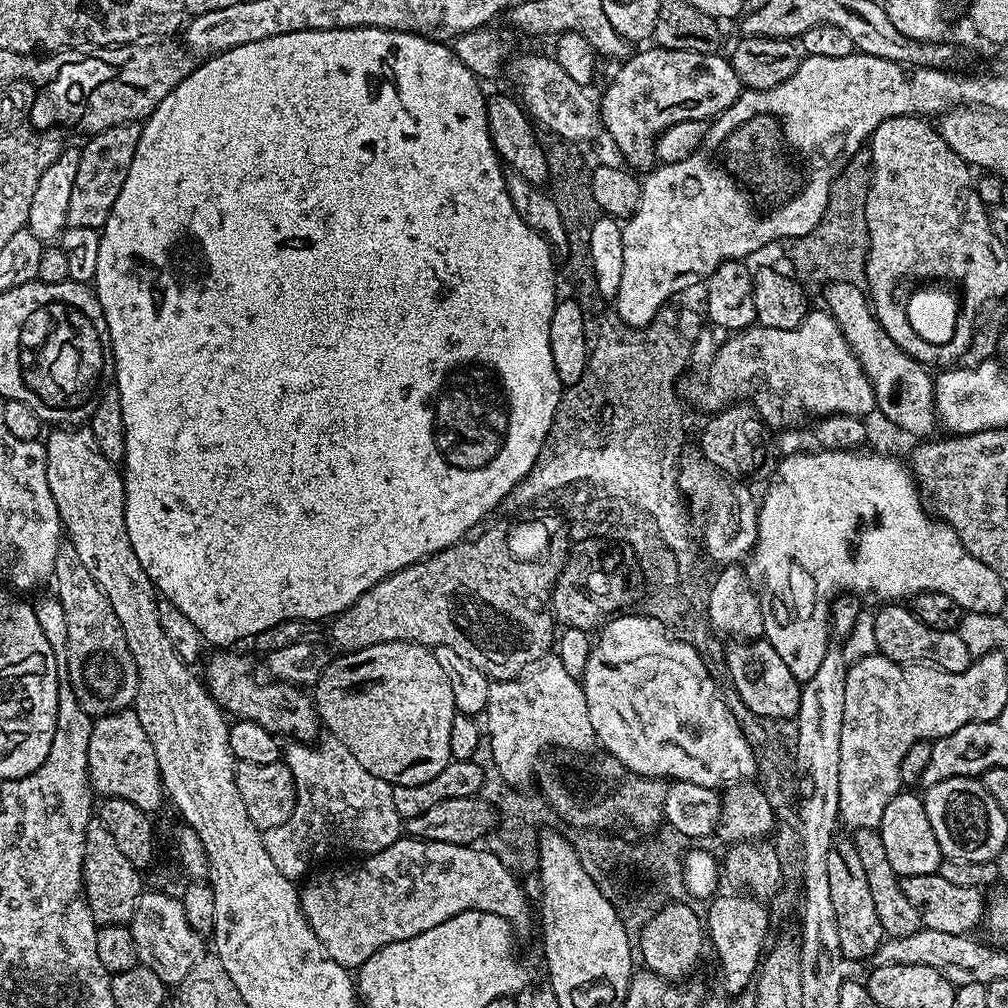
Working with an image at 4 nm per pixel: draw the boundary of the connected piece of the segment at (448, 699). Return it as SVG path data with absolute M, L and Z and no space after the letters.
M391 640L381 644L371 644L365 648L360 648L357 652L346 652L329 659L328 665L324 668L324 673L318 678L314 686L314 703L316 714L320 717L320 723L325 729L329 728L331 735L340 741L358 762L370 774L382 778L388 784L393 786L418 786L422 782L430 782L430 778L436 777L441 770L446 770L446 766L452 760L450 754L450 726L454 723L454 718L458 715L456 703L454 702L454 690L450 690L450 681L446 679L446 674L442 671L442 665L439 664L438 658L434 658L432 648L422 645L413 644L410 640Z

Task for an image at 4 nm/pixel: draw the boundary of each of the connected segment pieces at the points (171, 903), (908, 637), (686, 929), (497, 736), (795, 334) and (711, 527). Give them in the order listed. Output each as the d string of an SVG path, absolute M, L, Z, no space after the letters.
M157 890L141 891L140 901L134 910L130 927L134 934L136 959L143 967L154 970L166 986L178 986L194 970L194 962L206 955L205 937L199 936L186 922L186 910L180 899L170 897Z
M888 602L881 608L884 609L874 615L874 642L879 655L899 664L931 664L944 672L965 672L972 664L974 657L966 650L959 631L934 630L934 626L919 620L911 607L900 602Z
M669 902L662 906L638 935L638 956L644 959L643 967L665 982L687 981L684 979L700 960L700 951L706 948L705 921L690 905L688 902Z
M556 654L549 655L539 666L533 667L527 674L521 674L514 680L489 683L487 716L486 742L494 754L494 766L498 766L502 778L506 778L506 782L515 788L523 789L528 786L524 784L530 783L531 780L533 783L532 763L536 760L536 748L548 748L553 744L554 747L565 748L568 752L588 754L584 752L590 751L592 747L595 749L598 744L594 730L590 726L590 710L586 710L584 685L577 677L566 674L566 666L562 666L559 655Z
M826 310L809 311L804 320L798 326L794 326L790 330L778 330L777 328L761 328L753 326L744 329L743 332L738 332L727 337L728 341L721 343L716 349L716 356L713 361L707 366L703 373L704 385L700 388L700 404L704 408L712 408L708 410L719 410L721 408L729 407L737 402L744 402L750 398L750 403L756 412L760 415L760 419L764 421L769 429L784 428L787 424L792 424L799 418L803 412L813 412L813 417L819 418L821 416L832 416L836 412L842 414L850 414L851 416L859 416L861 418L868 418L871 412L877 411L876 399L874 398L874 390L870 386L870 382L866 378L866 374L862 370L862 366L858 362L858 358L850 350L850 346L846 342L846 338L842 334L842 330L838 326L838 322L834 322L834 318Z
M687 447L680 455L678 459L678 465L677 465L677 482L679 484L679 490L681 495L685 498L685 501L687 502L689 511L692 513L692 511L700 516L702 516L702 542L704 544L704 548L707 552L707 554L716 562L720 563L720 566L732 566L738 563L741 563L740 560L744 557L744 559L751 553L753 548L755 548L756 540L757 540L757 514L759 512L759 505L757 502L756 497L754 498L751 490L744 484L744 482L737 482L734 480L726 480L726 483L724 484L718 484L721 482L722 479L725 479L726 474L721 471L720 468L715 467L713 463L710 463L707 461L707 459L704 459L704 457L701 455L701 453L695 448L695 447Z

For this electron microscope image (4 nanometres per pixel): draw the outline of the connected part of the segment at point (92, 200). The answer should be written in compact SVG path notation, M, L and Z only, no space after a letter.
M136 122L115 124L95 133L89 139L92 141L80 148L78 174L74 178L74 190L70 190L68 227L103 229L106 218L110 218L110 210L114 210L114 202L118 202L118 194L122 194L122 182L126 182L126 174L130 174L130 162L134 162L140 130L141 125Z

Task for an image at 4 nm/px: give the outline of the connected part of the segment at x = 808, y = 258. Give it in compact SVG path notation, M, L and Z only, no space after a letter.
M860 154L853 156L848 167L837 172L830 186L826 210L818 226L814 226L810 234L794 236L787 241L788 260L793 268L791 271L800 272L798 280L801 285L808 286L811 280L819 286L827 285L833 280L856 282L864 276L864 264L868 260L868 227L864 217L866 160L862 157Z

